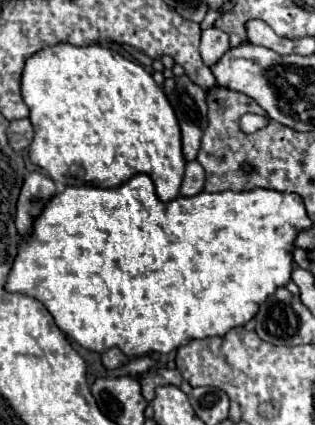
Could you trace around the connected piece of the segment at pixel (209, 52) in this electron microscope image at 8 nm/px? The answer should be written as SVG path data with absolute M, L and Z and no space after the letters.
M209 26L201 30L201 58L207 66L217 62L229 50L229 36L217 26Z

